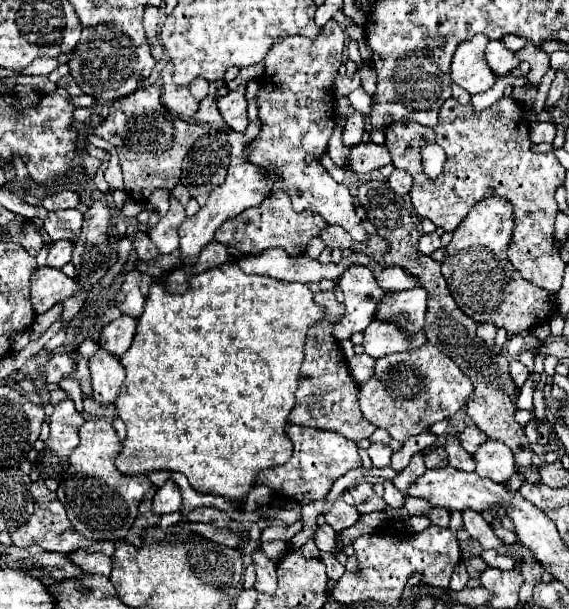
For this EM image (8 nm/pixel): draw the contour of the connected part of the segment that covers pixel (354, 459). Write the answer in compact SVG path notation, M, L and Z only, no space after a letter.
M288 424L286 434L294 444L292 458L282 466L262 470L262 474L258 474L256 478L256 484L270 486L278 496L290 496L300 504L322 500L336 478L344 476L352 468L362 466L356 442L340 436L338 432L326 432L318 428L302 428L302 426Z

